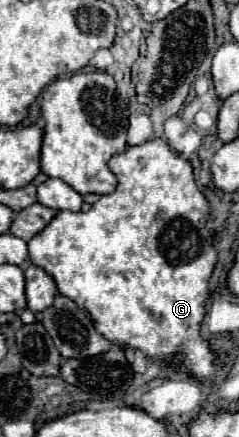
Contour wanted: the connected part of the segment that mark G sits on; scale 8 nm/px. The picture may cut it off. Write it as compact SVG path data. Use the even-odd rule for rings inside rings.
M150 139L114 155L108 167L118 179L116 189L102 195L88 211L58 211L52 223L28 241L28 259L54 279L60 295L90 313L96 331L108 341L140 349L152 359L182 355L182 367L208 383L216 371L216 357L200 337L200 323L216 249L212 247L212 233L206 229L208 201L194 183L192 165L170 151L166 141Z

